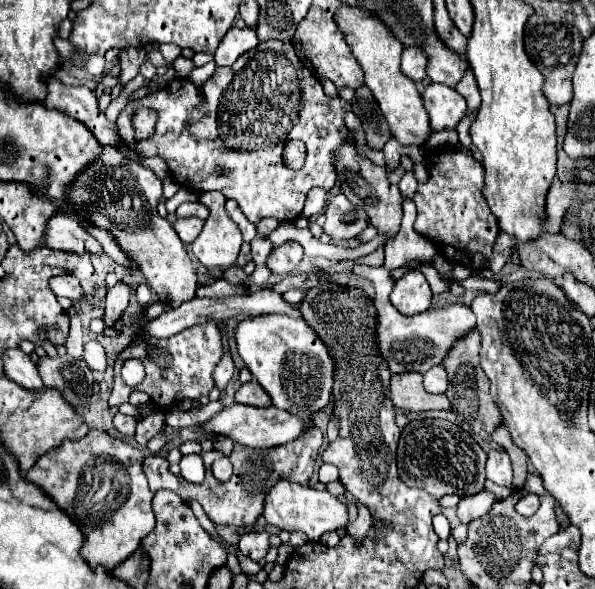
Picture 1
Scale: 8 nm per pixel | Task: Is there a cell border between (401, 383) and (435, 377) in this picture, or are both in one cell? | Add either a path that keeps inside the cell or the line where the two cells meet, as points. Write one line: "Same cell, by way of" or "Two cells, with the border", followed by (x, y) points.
Two cells, with the border (422, 375), (422, 387), (427, 392), (430, 392), (431, 394), (444, 393)

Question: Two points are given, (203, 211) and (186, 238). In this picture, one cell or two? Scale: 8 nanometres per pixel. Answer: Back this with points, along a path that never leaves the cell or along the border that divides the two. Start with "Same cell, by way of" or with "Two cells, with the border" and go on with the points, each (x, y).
Two cells, with the border (178, 217), (197, 217), (204, 221)

